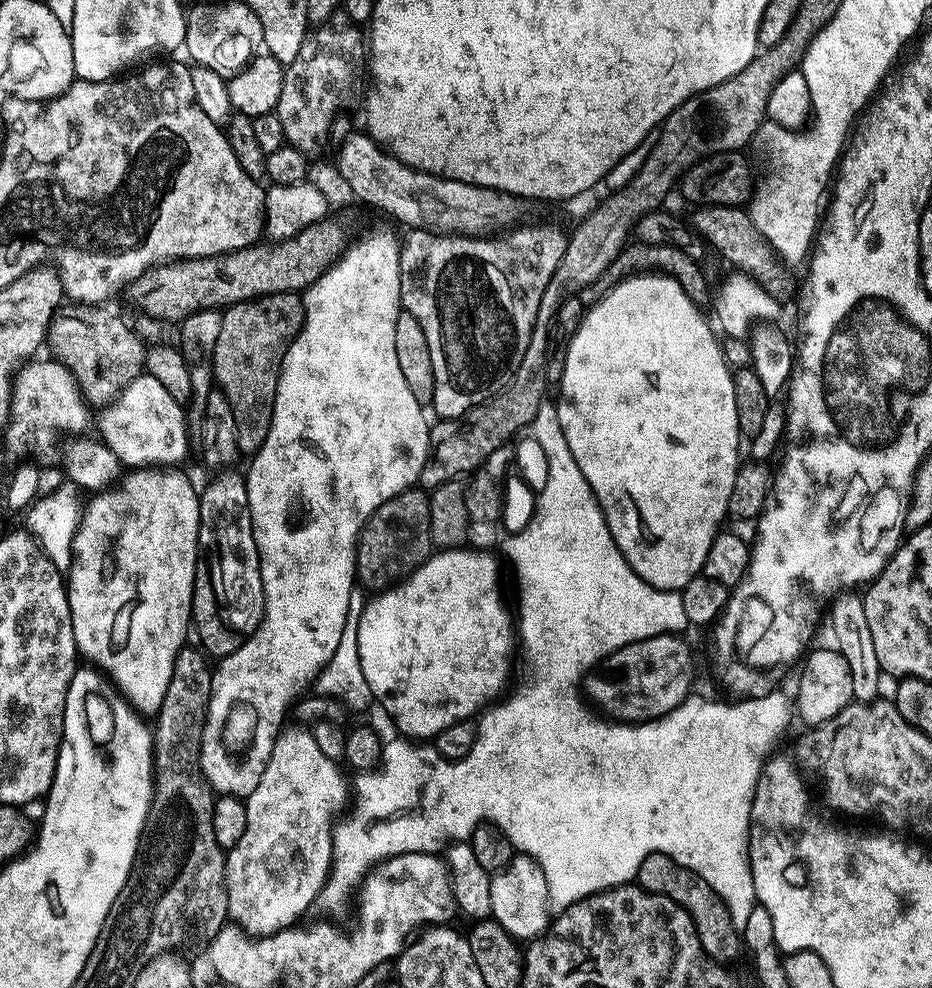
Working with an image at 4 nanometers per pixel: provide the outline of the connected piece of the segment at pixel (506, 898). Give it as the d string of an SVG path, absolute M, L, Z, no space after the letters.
M523 854L513 855L512 861L492 876L490 886L491 919L497 920L502 931L517 942L535 941L543 937L550 927L550 901L546 877L536 860Z

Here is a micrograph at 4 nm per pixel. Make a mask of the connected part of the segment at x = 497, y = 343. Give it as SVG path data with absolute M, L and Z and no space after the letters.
M524 224L505 236L496 236L487 240L484 234L441 234L430 232L427 228L418 228L407 233L400 245L400 306L414 318L418 318L418 326L422 326L422 334L426 334L426 346L430 346L430 366L434 366L434 394L430 405L437 417L453 420L456 416L464 416L471 408L489 400L495 392L501 392L508 385L508 379L518 370L518 362L522 362L522 354L526 354L526 346L530 346L532 331L538 318L538 306L542 306L542 294L546 294L546 286L550 286L550 278L554 270L558 270L558 262L562 262L562 254L566 254L568 236L556 224Z

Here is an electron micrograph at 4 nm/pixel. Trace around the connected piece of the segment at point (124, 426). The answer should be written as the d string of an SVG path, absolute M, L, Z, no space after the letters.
M141 374L130 384L121 389L119 399L103 409L104 417L100 420L100 430L104 434L102 442L120 459L122 465L132 470L155 469L157 466L178 466L188 456L188 424L184 421L185 409L158 382L158 378Z

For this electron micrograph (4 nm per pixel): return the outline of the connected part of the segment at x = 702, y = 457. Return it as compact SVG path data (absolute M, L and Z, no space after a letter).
M637 274L619 280L597 304L585 311L580 325L571 333L569 340L572 341L564 352L564 369L560 372L560 400L555 401L558 422L562 422L562 434L566 434L566 446L570 446L570 454L574 454L578 470L582 470L586 482L590 482L590 490L604 511L608 529L618 550L622 550L626 562L630 562L638 578L667 592L680 592L695 576L703 573L706 554L710 554L710 542L714 542L718 529L723 525L720 523L728 516L727 502L730 501L736 478L736 435L739 426L732 381L734 372L731 367L728 369L728 360L716 341L717 333L710 320L708 325L700 308L701 305L691 300L672 276Z

